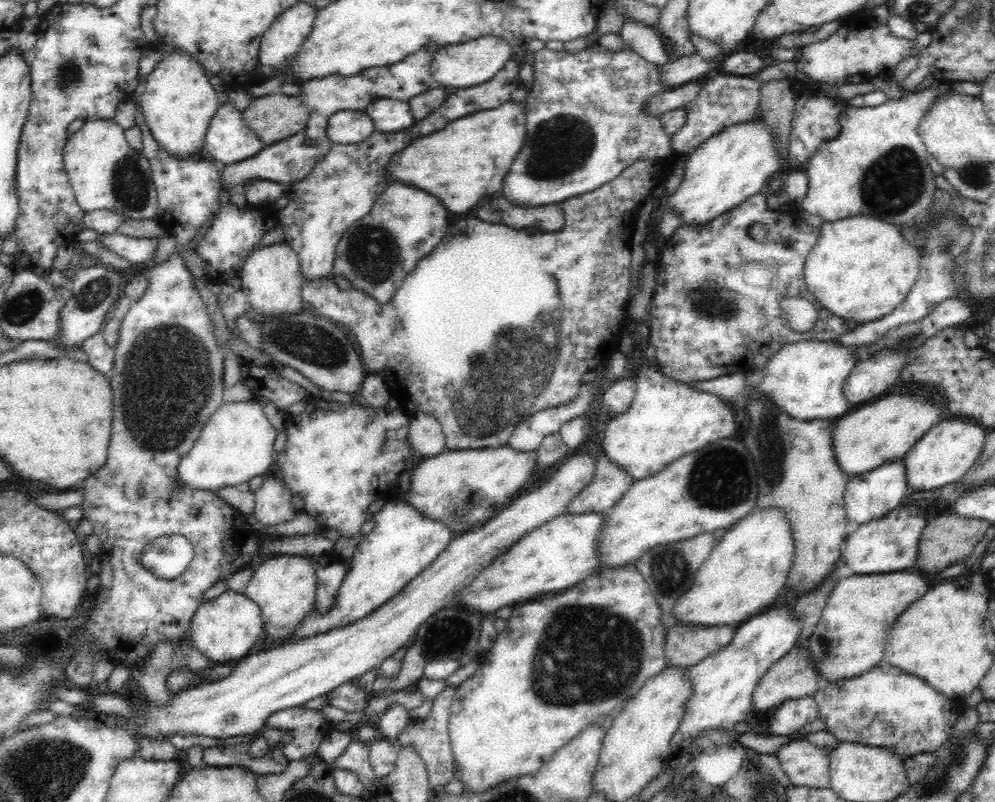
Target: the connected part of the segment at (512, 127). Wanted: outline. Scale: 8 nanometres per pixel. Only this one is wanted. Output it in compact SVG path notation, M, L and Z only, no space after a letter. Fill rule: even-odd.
M513 100L493 109L467 114L432 134L416 136L408 146L392 154L386 173L392 182L430 193L448 212L466 212L474 208L482 196L492 196L502 188L502 180L524 144L525 124L523 103Z

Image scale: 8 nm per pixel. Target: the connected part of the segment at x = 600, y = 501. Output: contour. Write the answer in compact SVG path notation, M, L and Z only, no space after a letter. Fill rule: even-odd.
M598 456L596 478L573 498L567 506L570 514L584 514L584 512L608 513L615 502L618 502L632 486L632 479L620 466L614 465L607 456Z

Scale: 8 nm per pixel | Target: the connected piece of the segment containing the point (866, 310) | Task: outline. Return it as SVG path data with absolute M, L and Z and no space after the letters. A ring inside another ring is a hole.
M858 214L836 222L826 220L819 226L819 238L805 260L803 275L808 290L826 310L854 325L862 325L886 316L906 298L918 278L918 262L915 247L902 236L896 225Z

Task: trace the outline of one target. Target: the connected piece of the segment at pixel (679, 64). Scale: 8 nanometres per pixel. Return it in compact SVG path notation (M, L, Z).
M696 52L691 56L673 58L668 64L661 67L660 78L663 79L663 84L667 89L674 89L680 85L690 83L690 80L706 74L717 66L721 66L722 63L722 54L708 61Z

